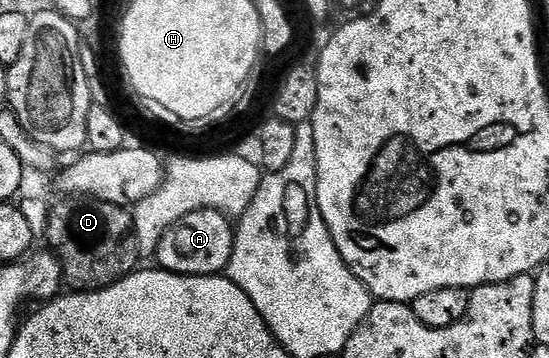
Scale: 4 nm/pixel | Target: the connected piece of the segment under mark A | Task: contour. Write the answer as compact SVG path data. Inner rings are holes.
M200 210L183 216L159 240L155 262L162 270L187 276L217 276L228 267L233 251L235 226L224 214L214 210Z

